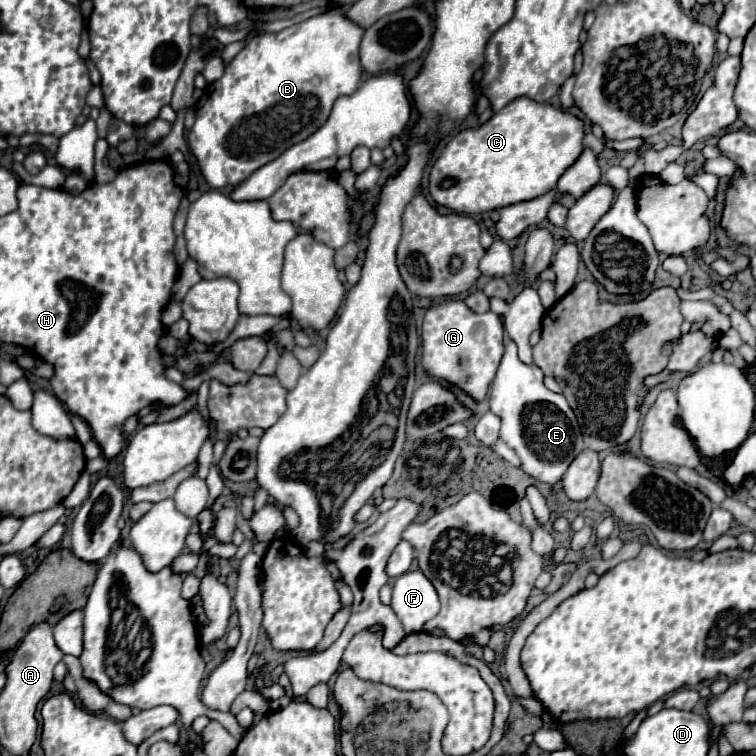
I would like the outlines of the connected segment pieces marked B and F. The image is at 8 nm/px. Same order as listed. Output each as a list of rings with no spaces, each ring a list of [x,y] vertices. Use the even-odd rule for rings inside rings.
[[[343,12],[319,14],[299,24],[283,28],[281,32],[255,36],[227,66],[225,74],[203,90],[197,102],[195,124],[187,134],[191,154],[211,188],[237,186],[247,180],[257,168],[279,158],[293,144],[303,142],[315,128],[323,126],[323,120],[331,114],[331,104],[339,92],[355,92],[361,80],[359,64],[359,40],[363,28],[343,16]],[[313,76],[321,78],[321,84],[313,84]]]
[[[405,572],[393,586],[391,608],[401,620],[405,634],[413,634],[439,612],[439,596],[423,572]]]

